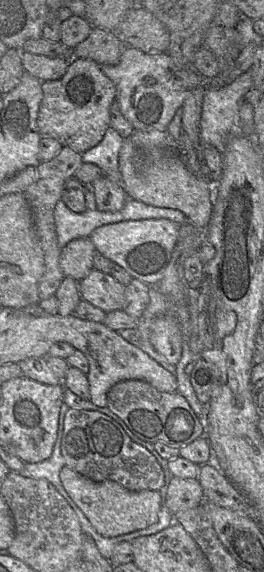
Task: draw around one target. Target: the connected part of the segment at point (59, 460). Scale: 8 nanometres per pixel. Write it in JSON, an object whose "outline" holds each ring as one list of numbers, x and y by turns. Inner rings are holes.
{"outline":[[59,414,57,438,51,456,42,462,25,463,22,470,18,473,27,478,47,479,55,486,64,498,64,495,67,494,59,483,61,482,59,476,60,470,64,466,64,459,61,454,61,439,64,429,64,422,61,421,60,417,61,415]]}

